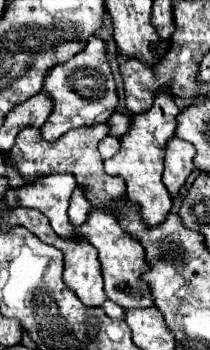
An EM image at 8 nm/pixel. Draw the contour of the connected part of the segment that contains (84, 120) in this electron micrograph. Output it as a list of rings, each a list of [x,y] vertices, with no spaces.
[[[92,36],[88,40],[88,46],[80,54],[76,54],[64,64],[54,66],[48,72],[44,80],[44,92],[54,100],[54,110],[48,116],[46,124],[42,126],[42,136],[48,142],[56,142],[62,134],[66,134],[72,128],[104,124],[116,112],[118,106],[116,82],[104,50],[106,50],[104,40]]]

